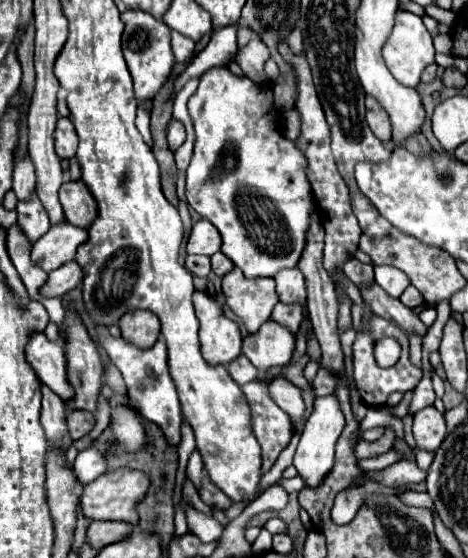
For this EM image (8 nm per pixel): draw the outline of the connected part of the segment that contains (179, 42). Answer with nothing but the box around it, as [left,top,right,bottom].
[171,30,195,62]

